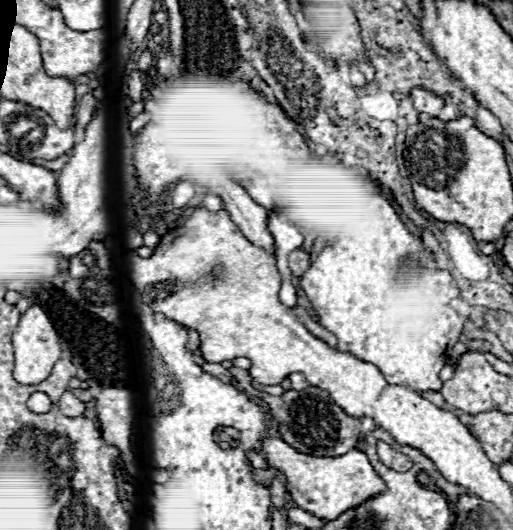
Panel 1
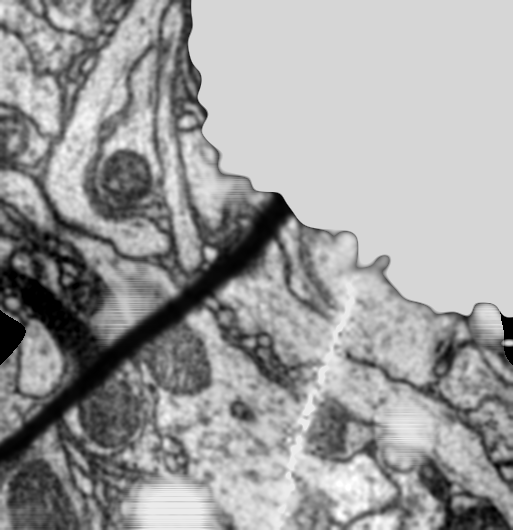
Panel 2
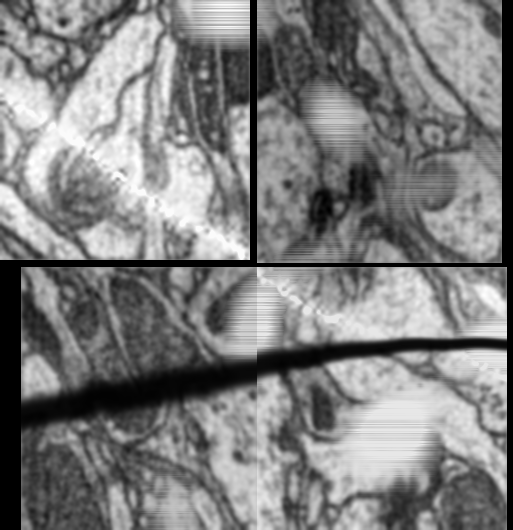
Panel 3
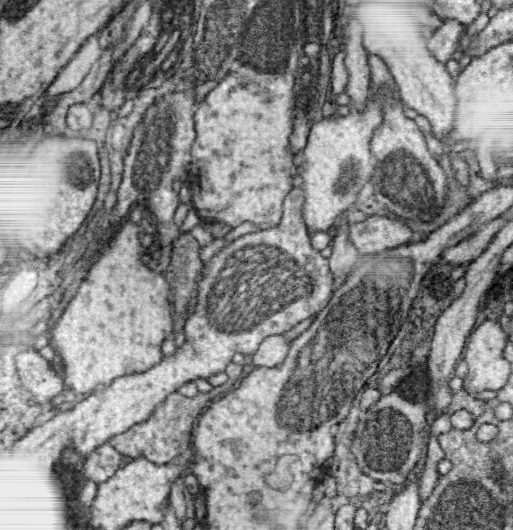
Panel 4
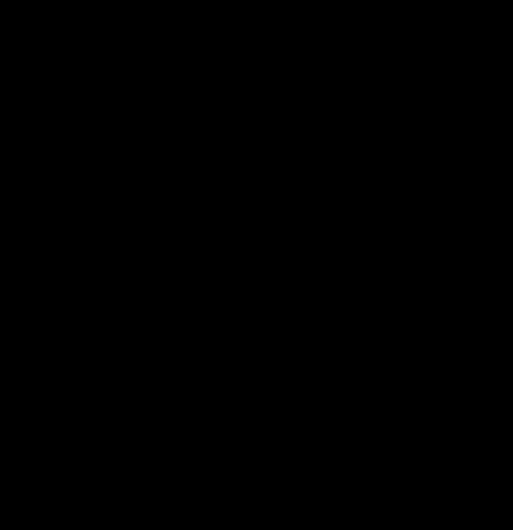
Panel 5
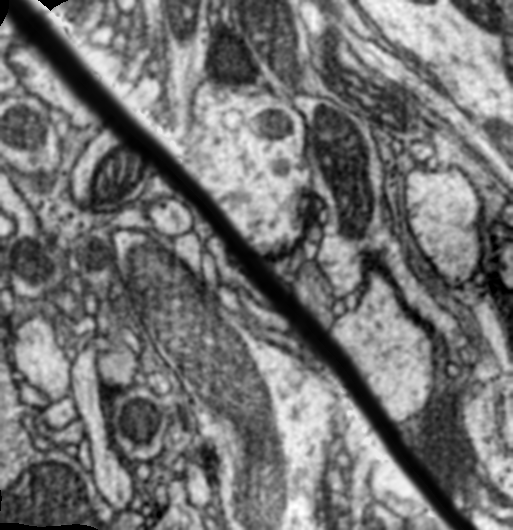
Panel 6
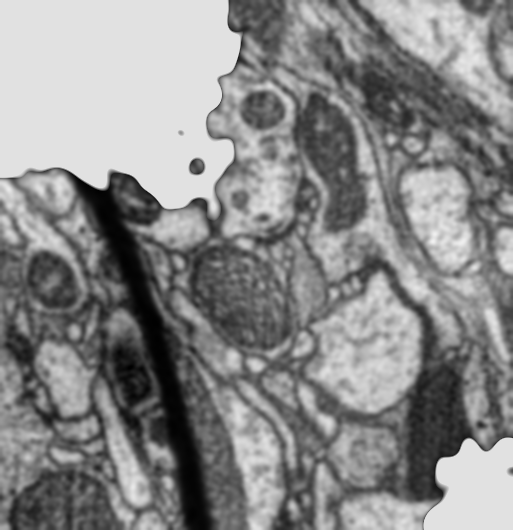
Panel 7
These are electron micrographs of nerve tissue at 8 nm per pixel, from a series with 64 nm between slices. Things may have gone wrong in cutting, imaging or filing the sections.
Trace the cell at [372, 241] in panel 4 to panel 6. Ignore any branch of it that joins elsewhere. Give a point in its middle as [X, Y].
[168, 217]

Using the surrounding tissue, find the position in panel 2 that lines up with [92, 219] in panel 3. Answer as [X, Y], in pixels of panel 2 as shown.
[123, 221]

